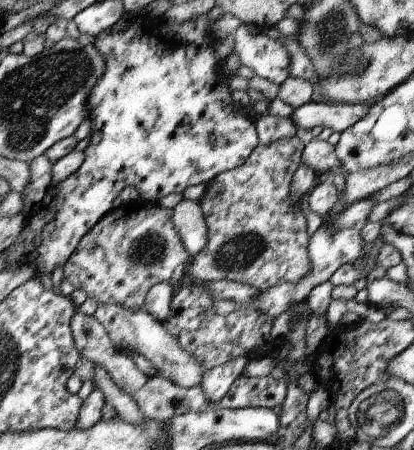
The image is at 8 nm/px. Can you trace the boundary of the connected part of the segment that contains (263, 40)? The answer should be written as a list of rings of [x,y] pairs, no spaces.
[[[239,24],[233,36],[233,52],[239,56],[241,66],[251,68],[257,78],[267,78],[281,86],[291,76],[291,56],[275,34],[251,34],[247,30],[247,24]]]

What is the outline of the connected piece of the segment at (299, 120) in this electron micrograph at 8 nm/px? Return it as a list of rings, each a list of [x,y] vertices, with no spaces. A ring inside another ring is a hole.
[[[307,102],[299,108],[295,108],[291,112],[291,120],[295,124],[295,128],[305,128],[311,130],[313,126],[319,128],[329,128],[333,132],[343,132],[349,126],[353,126],[359,118],[363,118],[367,114],[369,106],[363,104],[339,104],[339,102]]]

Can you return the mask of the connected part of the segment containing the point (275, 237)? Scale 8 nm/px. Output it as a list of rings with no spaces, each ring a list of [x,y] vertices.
[[[297,136],[283,138],[267,146],[259,144],[253,148],[241,168],[223,172],[215,176],[209,184],[205,184],[205,194],[197,204],[207,224],[209,242],[195,258],[191,258],[185,274],[191,274],[197,284],[231,280],[265,292],[279,284],[297,284],[311,272],[313,264],[307,252],[309,242],[305,234],[305,218],[299,210],[299,204],[293,204],[289,200],[289,184],[293,180],[295,170],[301,166],[303,148],[305,146],[299,142]]]

